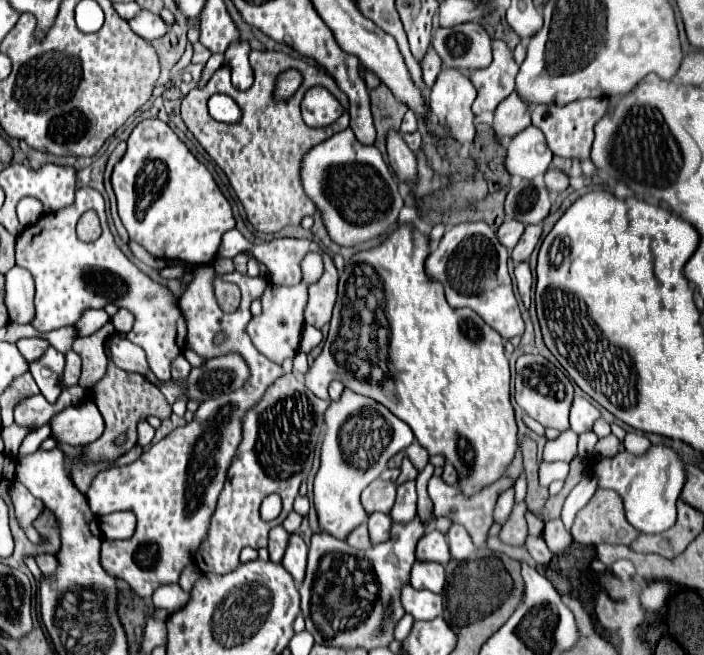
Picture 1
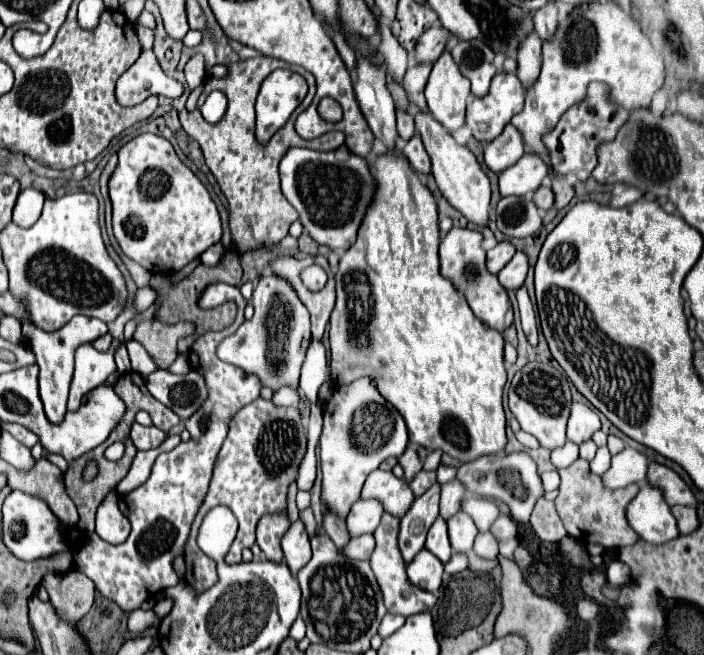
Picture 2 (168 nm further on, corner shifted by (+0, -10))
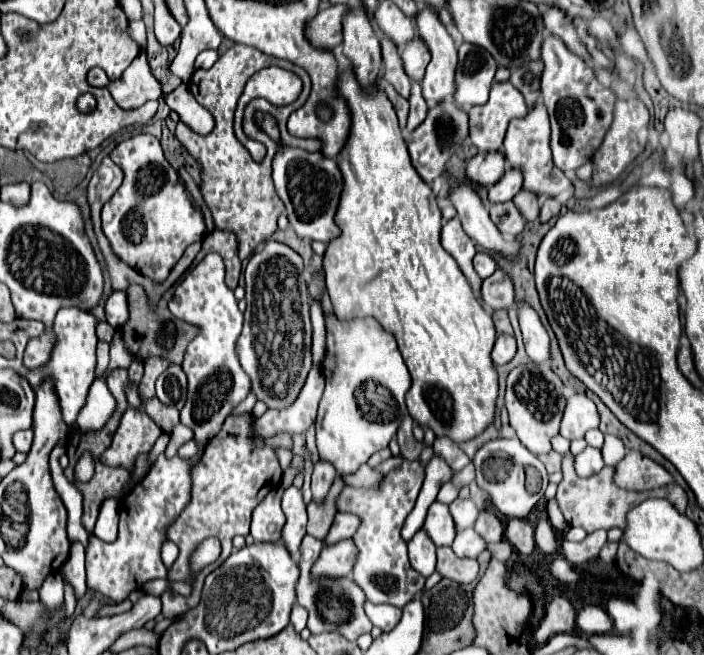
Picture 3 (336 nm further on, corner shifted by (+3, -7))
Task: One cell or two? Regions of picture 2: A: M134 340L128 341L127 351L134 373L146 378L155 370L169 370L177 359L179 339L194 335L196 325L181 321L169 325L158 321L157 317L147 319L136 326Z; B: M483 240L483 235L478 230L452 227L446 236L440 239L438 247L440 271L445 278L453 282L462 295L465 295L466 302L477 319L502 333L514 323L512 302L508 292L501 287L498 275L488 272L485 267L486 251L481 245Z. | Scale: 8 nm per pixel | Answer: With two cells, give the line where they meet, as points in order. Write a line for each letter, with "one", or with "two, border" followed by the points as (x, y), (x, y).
A: two, border (133, 340), (138, 341), (143, 346), (158, 368)
B: one

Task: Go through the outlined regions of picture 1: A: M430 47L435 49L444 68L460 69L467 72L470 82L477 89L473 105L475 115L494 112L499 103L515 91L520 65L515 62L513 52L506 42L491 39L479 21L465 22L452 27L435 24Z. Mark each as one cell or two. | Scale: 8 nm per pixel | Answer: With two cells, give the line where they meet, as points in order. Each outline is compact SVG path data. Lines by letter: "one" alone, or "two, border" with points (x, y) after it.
A: two, border (492, 39), (490, 62), (485, 67), (475, 68), (467, 72)

